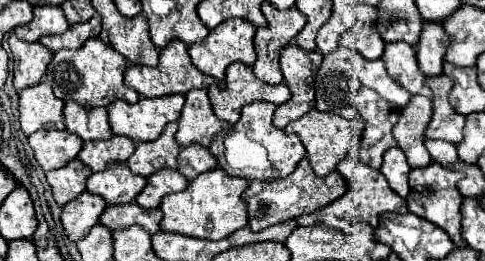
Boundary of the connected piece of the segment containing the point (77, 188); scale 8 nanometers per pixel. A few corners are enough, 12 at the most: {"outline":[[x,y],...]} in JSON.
{"outline":[[76,158],[46,172],[58,206],[86,190],[92,170]]}

